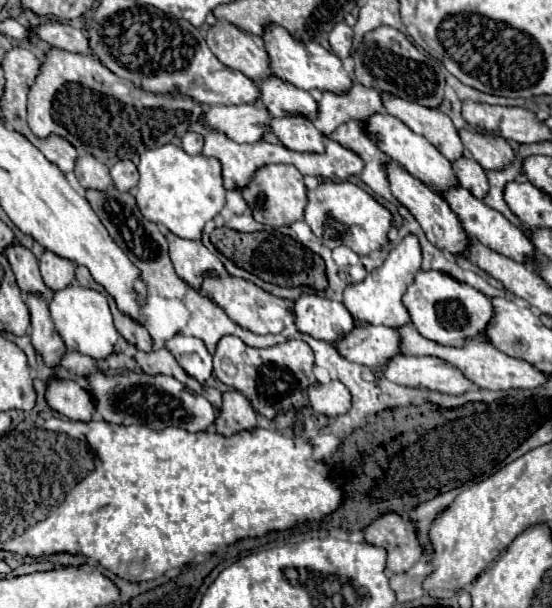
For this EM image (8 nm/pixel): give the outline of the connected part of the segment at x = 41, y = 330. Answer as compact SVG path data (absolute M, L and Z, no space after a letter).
M26 293L24 301L30 309L32 345L44 357L48 367L56 367L66 349L62 345L62 337L58 337L58 331L54 329L54 323L50 321L48 303L40 293Z

